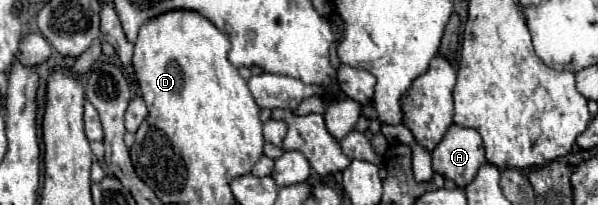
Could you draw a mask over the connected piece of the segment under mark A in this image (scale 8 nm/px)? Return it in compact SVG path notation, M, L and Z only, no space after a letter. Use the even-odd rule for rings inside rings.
M453 124L443 140L431 152L433 170L443 178L453 180L459 188L465 188L485 164L483 140L477 130Z

